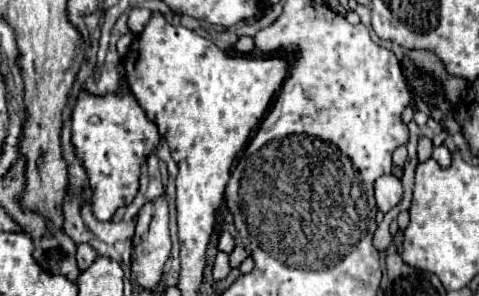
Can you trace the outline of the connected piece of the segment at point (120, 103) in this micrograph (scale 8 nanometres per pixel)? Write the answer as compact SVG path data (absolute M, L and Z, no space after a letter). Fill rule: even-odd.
M121 85L121 91L123 91L121 97L117 97L117 95L95 97L95 95L83 91L77 99L75 109L73 109L73 137L71 139L73 139L75 151L77 151L83 167L87 171L89 183L95 189L93 213L99 221L111 221L111 217L115 215L115 211L121 205L129 205L129 201L133 201L137 187L139 187L139 167L147 159L147 155L153 153L153 149L159 143L157 125L145 117L143 109L139 107L139 103L133 99L131 91L125 85Z

